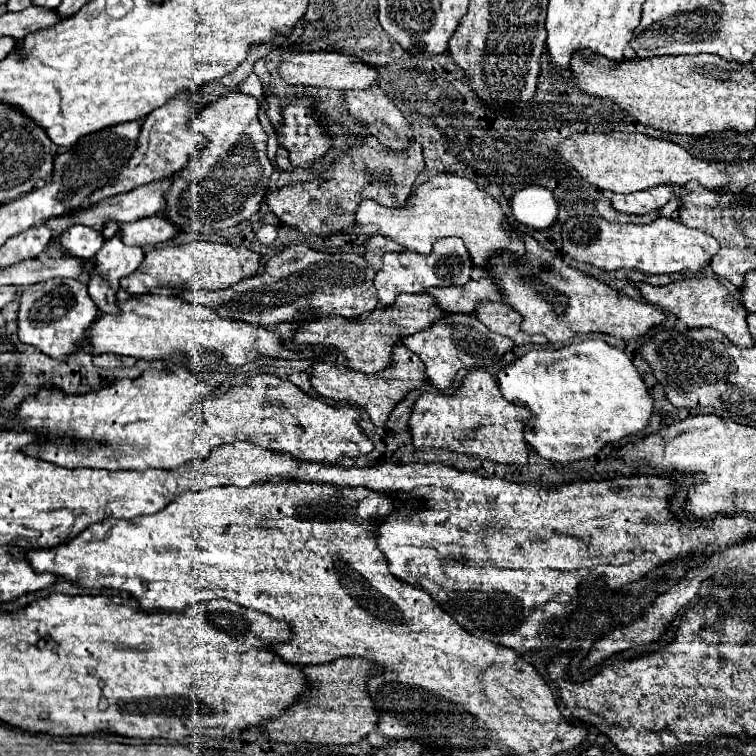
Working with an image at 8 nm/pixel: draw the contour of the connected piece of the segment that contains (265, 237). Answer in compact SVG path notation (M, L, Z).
M262 225L256 235L258 235L258 241L260 241L262 245L270 245L270 243L276 239L278 231L276 231L274 225Z

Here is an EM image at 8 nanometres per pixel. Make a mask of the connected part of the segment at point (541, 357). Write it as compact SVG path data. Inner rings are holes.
M586 339L578 345L568 345L564 349L532 349L524 357L502 369L498 373L498 383L502 395L510 403L524 405L532 411L532 417L524 431L528 445L540 457L556 463L570 463L592 457L604 445L618 441L626 435L644 431L654 407L652 395L630 357L600 339Z

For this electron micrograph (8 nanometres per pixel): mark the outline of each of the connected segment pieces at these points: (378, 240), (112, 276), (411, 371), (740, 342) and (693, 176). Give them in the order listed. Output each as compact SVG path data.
M376 235L376 237L372 237L372 239L366 241L366 253L364 253L364 257L368 259L368 263L376 271L380 271L382 269L382 255L388 253L388 251L400 253L400 251L406 251L406 249L402 245L398 245L398 243L394 243L392 239L384 237L384 235Z
M112 237L94 257L96 269L88 281L88 295L98 305L100 313L120 313L116 291L120 291L120 279L128 277L142 263L144 253L140 247L128 247L120 243L120 237Z
M404 345L396 347L396 351L392 355L392 367L388 367L380 373L374 373L370 377L360 371L354 371L354 369L338 369L338 367L324 363L324 361L316 361L314 371L312 371L312 387L318 391L318 395L322 395L330 401L336 401L336 403L346 401L350 405L364 409L376 427L384 427L390 413L396 409L396 405L412 389L420 389L426 381L428 381L428 375L426 375L422 359Z
M696 277L696 279L688 279L688 281L662 285L662 287L652 287L646 283L640 283L640 293L648 303L660 305L662 309L674 313L688 327L710 327L710 329L722 331L738 347L752 347L754 345L754 339L752 339L748 325L746 325L748 313L746 313L744 305L740 301L738 303L730 301L728 289L718 279Z
M580 133L568 137L558 151L584 181L612 193L636 193L656 185L684 187L690 181L698 181L706 189L722 191L732 181L726 171L718 171L714 165L692 157L684 147L642 133Z

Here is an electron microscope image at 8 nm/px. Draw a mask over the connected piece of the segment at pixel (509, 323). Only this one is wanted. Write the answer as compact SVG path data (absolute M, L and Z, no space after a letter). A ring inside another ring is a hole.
M482 303L476 311L476 317L494 333L500 333L504 337L514 339L516 345L528 345L528 343L536 343L536 337L530 337L526 333L522 333L520 323L522 323L522 315L512 309L506 303Z

